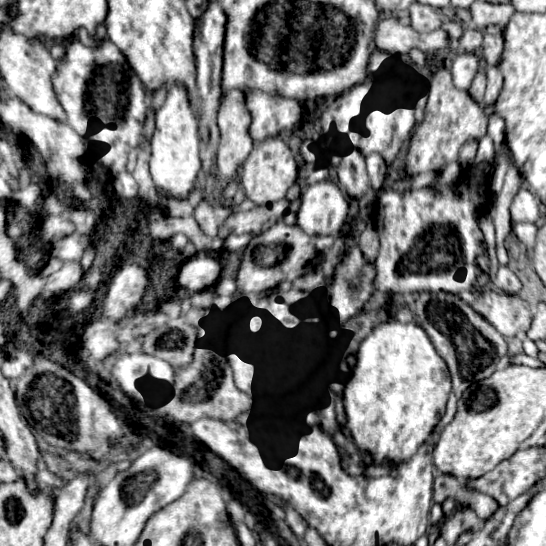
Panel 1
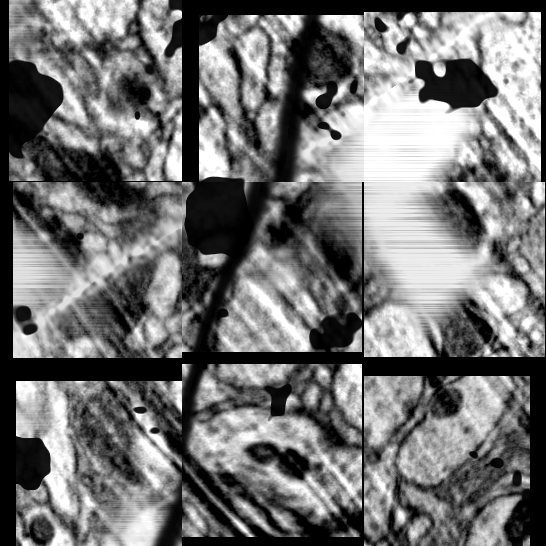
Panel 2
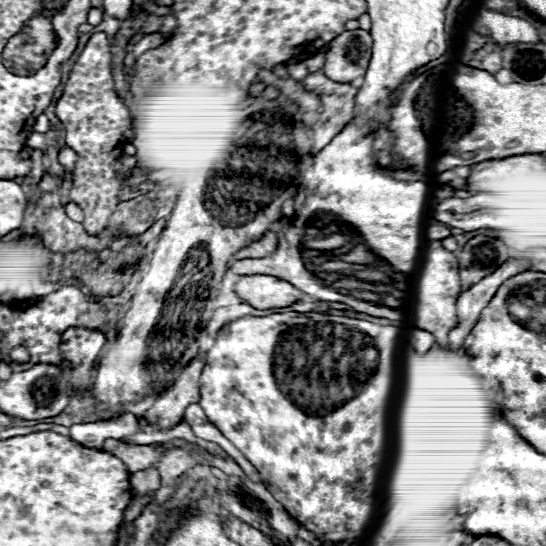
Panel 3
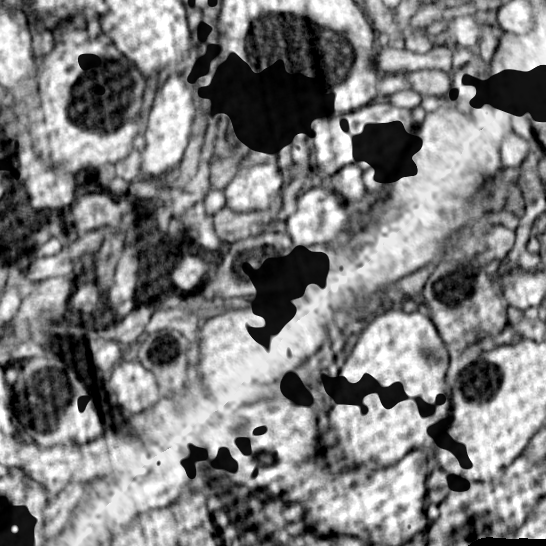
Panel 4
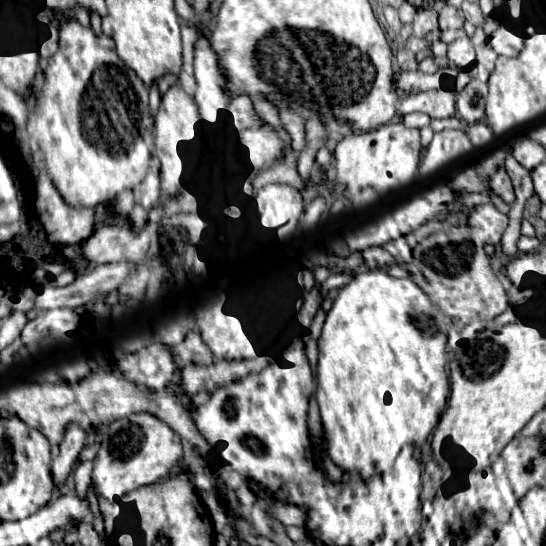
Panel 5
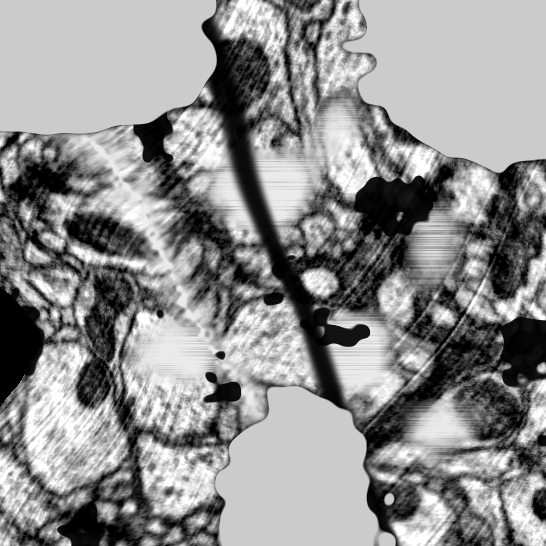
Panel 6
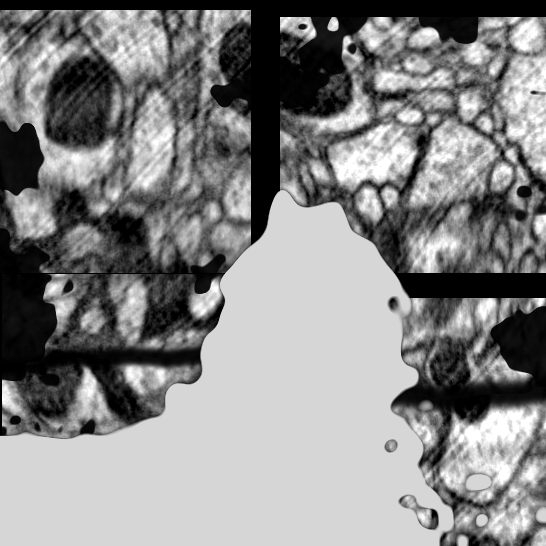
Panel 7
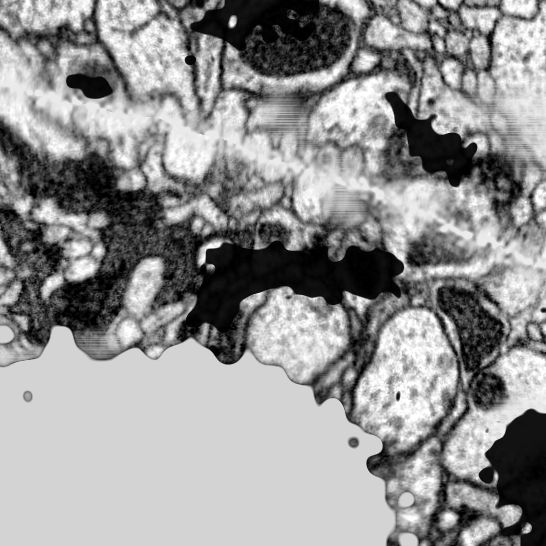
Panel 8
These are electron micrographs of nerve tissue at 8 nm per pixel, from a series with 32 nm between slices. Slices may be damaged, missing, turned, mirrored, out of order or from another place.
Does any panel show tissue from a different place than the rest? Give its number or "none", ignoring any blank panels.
3

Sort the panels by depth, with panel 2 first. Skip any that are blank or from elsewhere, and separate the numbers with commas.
2, 8, 1, 6, 7, 4, 5

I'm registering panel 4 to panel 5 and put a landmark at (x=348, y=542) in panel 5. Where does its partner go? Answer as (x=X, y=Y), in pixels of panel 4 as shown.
(x=346, y=530)

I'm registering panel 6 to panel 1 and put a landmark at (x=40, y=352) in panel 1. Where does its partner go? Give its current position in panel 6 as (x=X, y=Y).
(x=487, y=367)

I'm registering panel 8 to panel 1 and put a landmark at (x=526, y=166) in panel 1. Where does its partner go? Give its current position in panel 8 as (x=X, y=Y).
(x=543, y=161)

